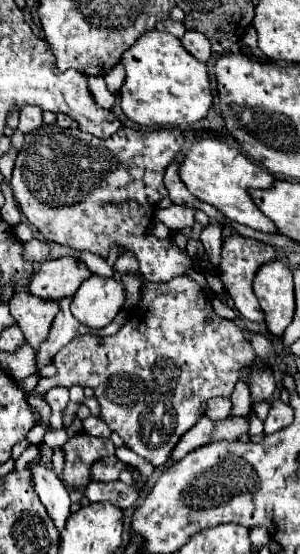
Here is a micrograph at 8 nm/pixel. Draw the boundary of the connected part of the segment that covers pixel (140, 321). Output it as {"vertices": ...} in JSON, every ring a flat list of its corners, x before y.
{"vertices":[[178,276,166,284,144,284,142,280,140,308,120,332,104,338,92,334,76,336,54,356,58,374,54,378,40,378,32,394,44,396,54,386,90,386,100,404,100,418,108,428,138,456,154,466,162,466,170,460,170,452,180,436,204,416,206,402,214,396,230,396,242,364,248,364,254,358,254,348,244,338,242,330,232,320,224,320,212,310,210,300,194,280,186,276]]}

